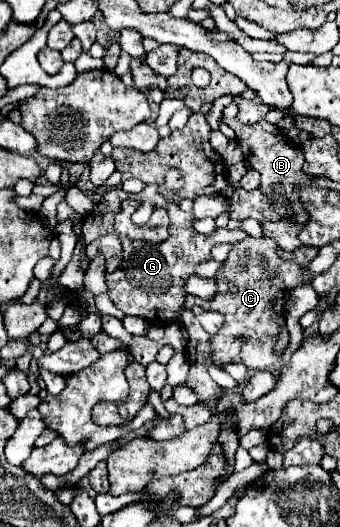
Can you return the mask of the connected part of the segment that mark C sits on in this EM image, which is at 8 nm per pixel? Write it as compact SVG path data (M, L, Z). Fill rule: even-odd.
M247 236L242 241L234 243L230 253L228 253L228 259L224 261L224 267L216 273L216 285L218 285L218 293L216 297L210 301L214 309L218 309L222 315L224 315L224 325L222 329L216 333L216 335L208 335L200 323L196 323L196 317L194 313L190 311L190 305L194 303L190 297L194 295L188 295L184 307L182 307L182 313L178 317L178 321L188 329L188 343L186 343L186 353L190 357L190 373L188 373L188 387L192 391L196 391L198 395L198 401L208 405L208 409L214 413L216 409L216 403L220 401L220 387L210 379L208 375L208 367L212 363L230 363L230 361L240 361L244 363L248 369L278 369L280 363L282 363L282 353L280 351L274 351L274 345L276 341L280 339L280 329L286 325L286 317L284 317L284 297L286 293L290 291L290 287L298 287L298 285L308 285L308 281L302 279L302 273L304 273L304 267L296 265L296 263L290 263L290 261L282 261L278 255L276 255L276 241L274 239L266 239L266 237L254 238ZM260 255L266 256L266 267L260 263L260 261L252 261L252 259L259 259Z

